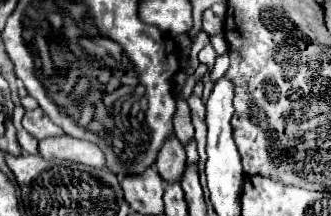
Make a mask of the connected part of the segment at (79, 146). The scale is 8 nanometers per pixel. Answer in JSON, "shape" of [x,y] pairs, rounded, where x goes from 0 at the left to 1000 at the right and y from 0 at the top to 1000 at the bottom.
{"shape":[[[208,625],[148,634],[118,653],[118,708],[136,736],[202,736],[275,773],[305,773],[305,782],[317,773],[317,718],[305,708],[305,690],[293,690],[293,671],[269,653],[221,644]]]}

